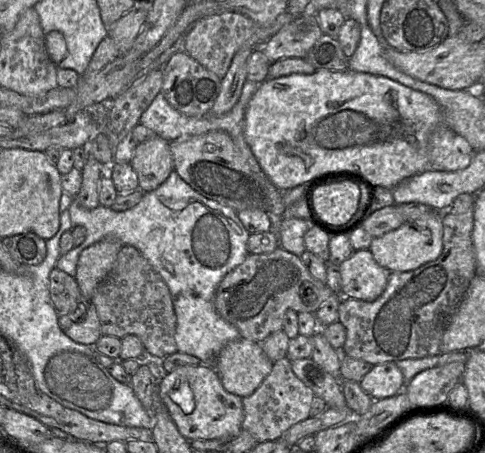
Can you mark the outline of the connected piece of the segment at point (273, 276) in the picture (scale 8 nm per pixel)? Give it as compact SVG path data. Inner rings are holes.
M279 247L271 253L249 253L242 264L226 274L216 290L214 307L224 320L238 329L243 338L262 343L270 334L282 329L287 310L315 314L323 302L334 294L325 283L310 275L300 257Z

